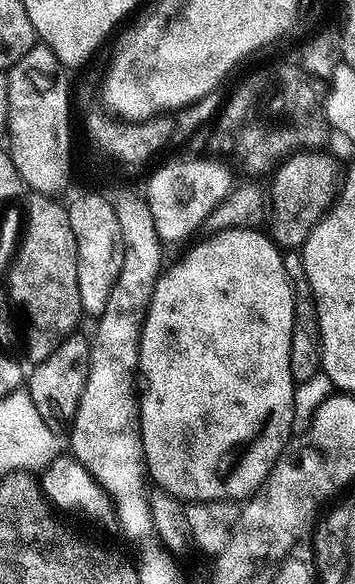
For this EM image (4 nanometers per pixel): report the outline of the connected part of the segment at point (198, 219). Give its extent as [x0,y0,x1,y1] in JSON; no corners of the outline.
[146,158,234,244]

